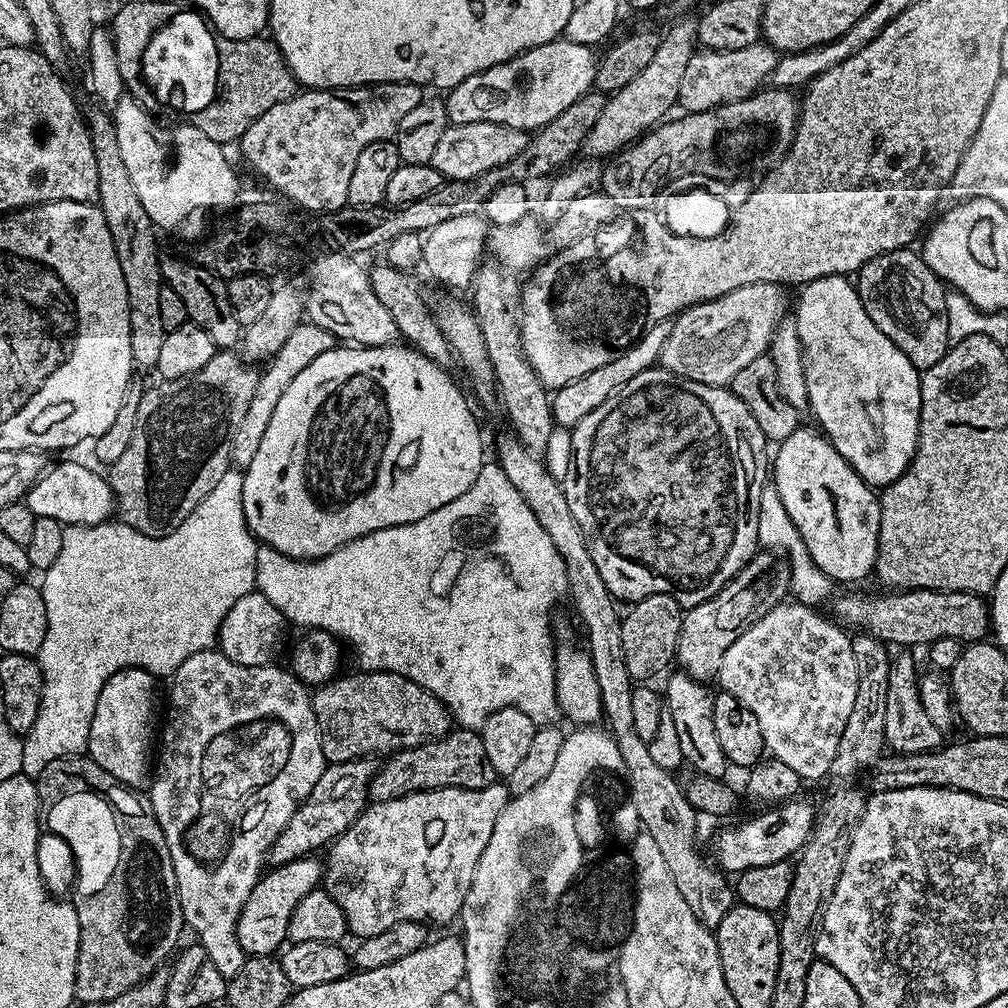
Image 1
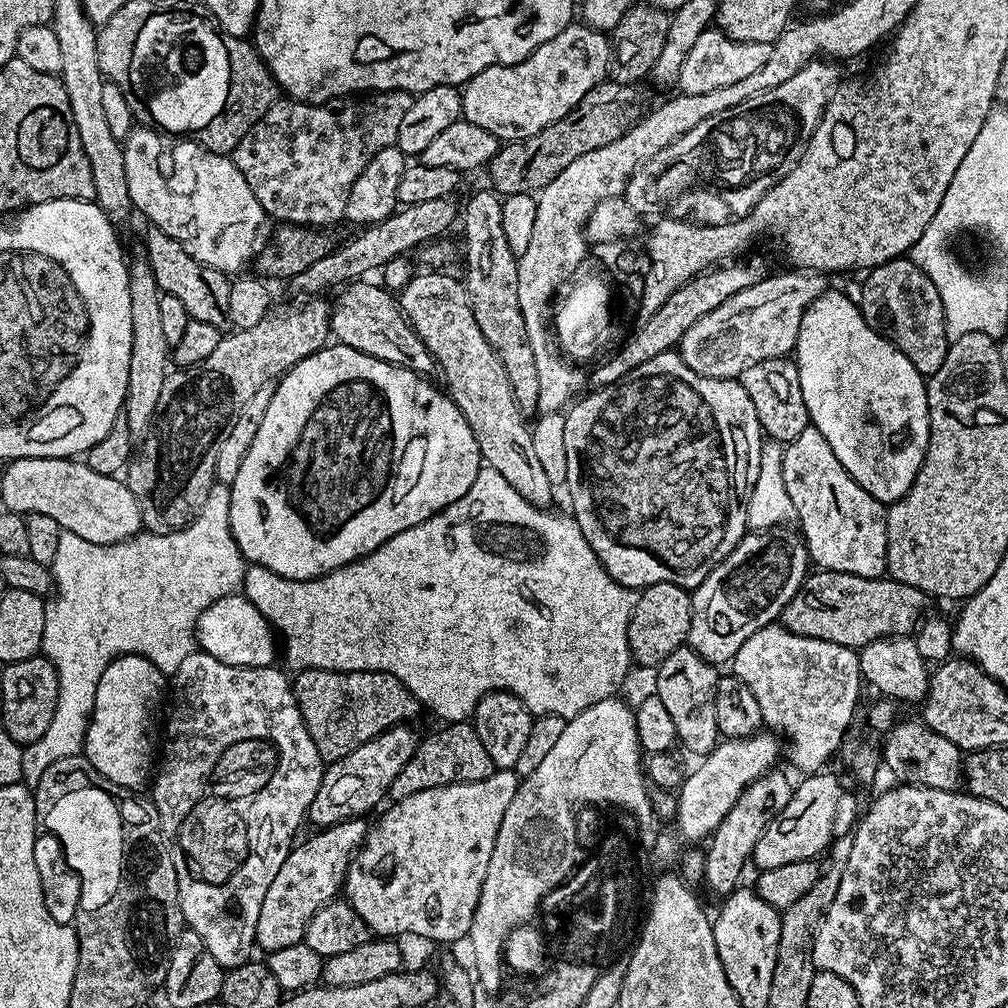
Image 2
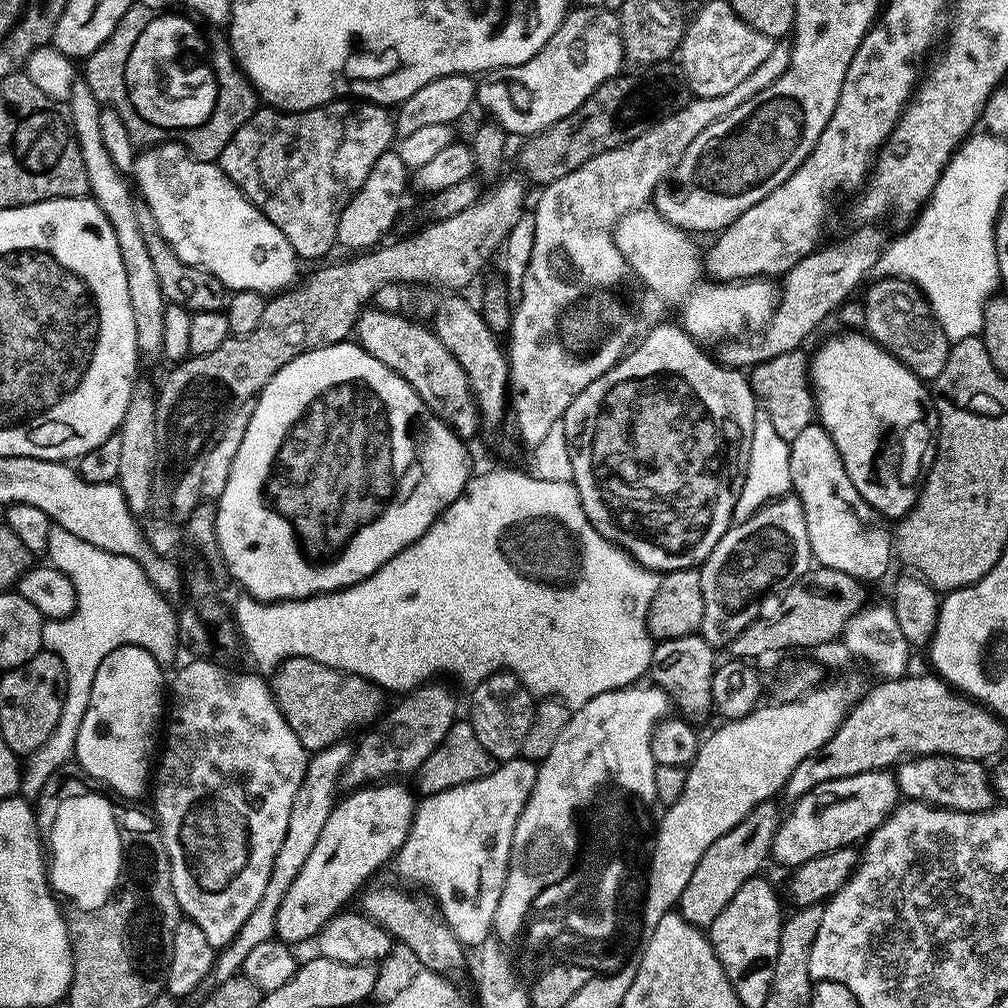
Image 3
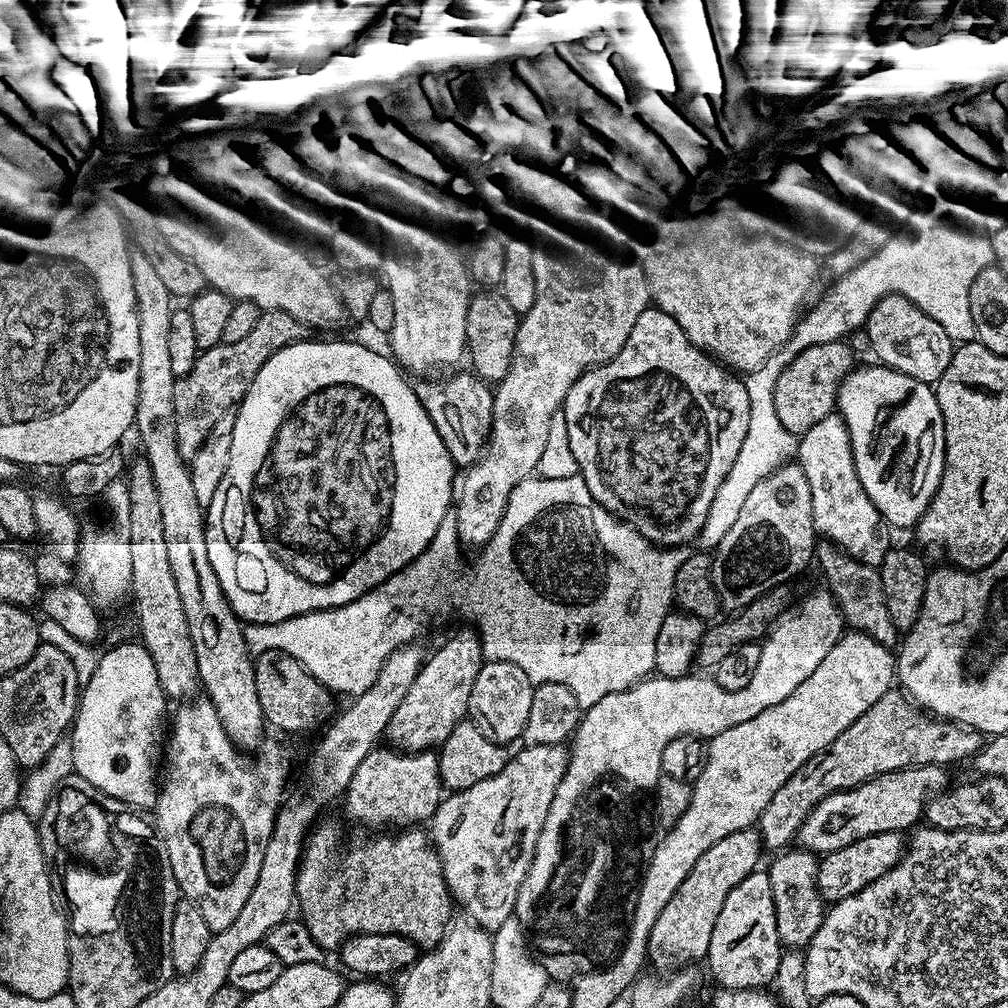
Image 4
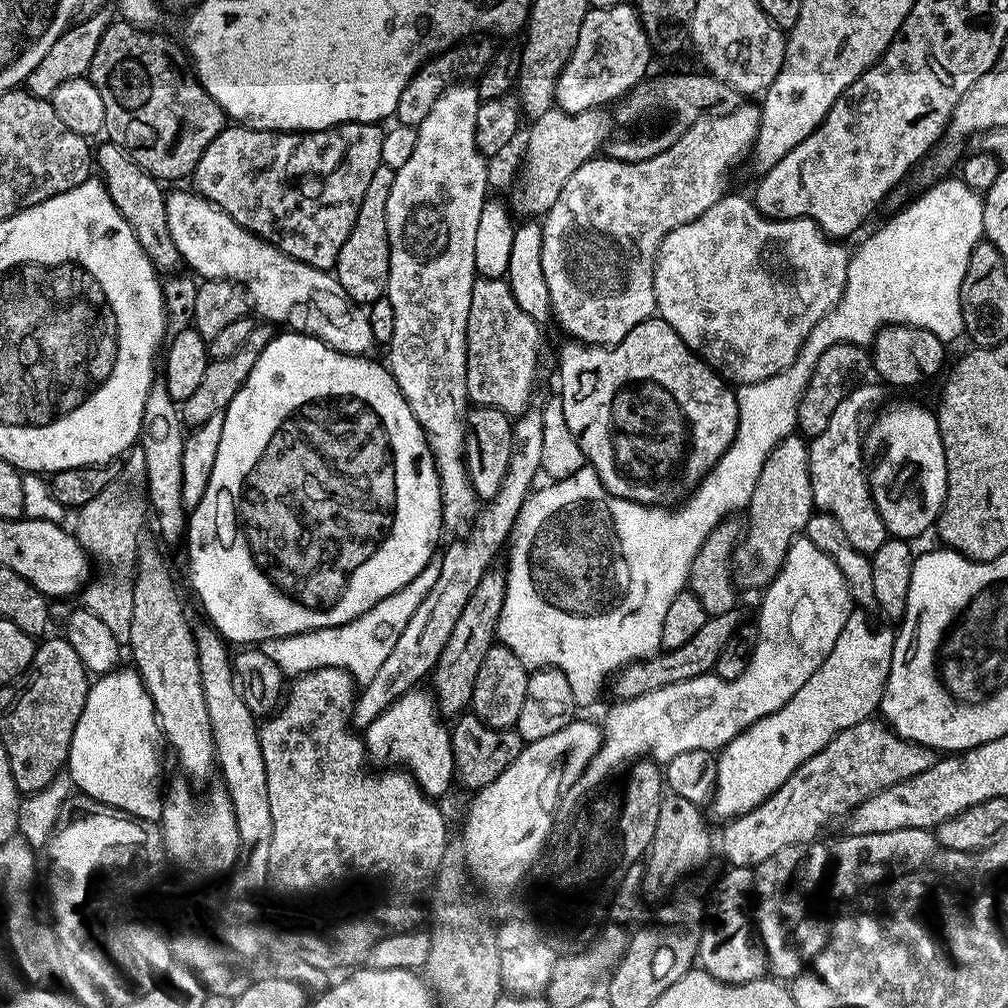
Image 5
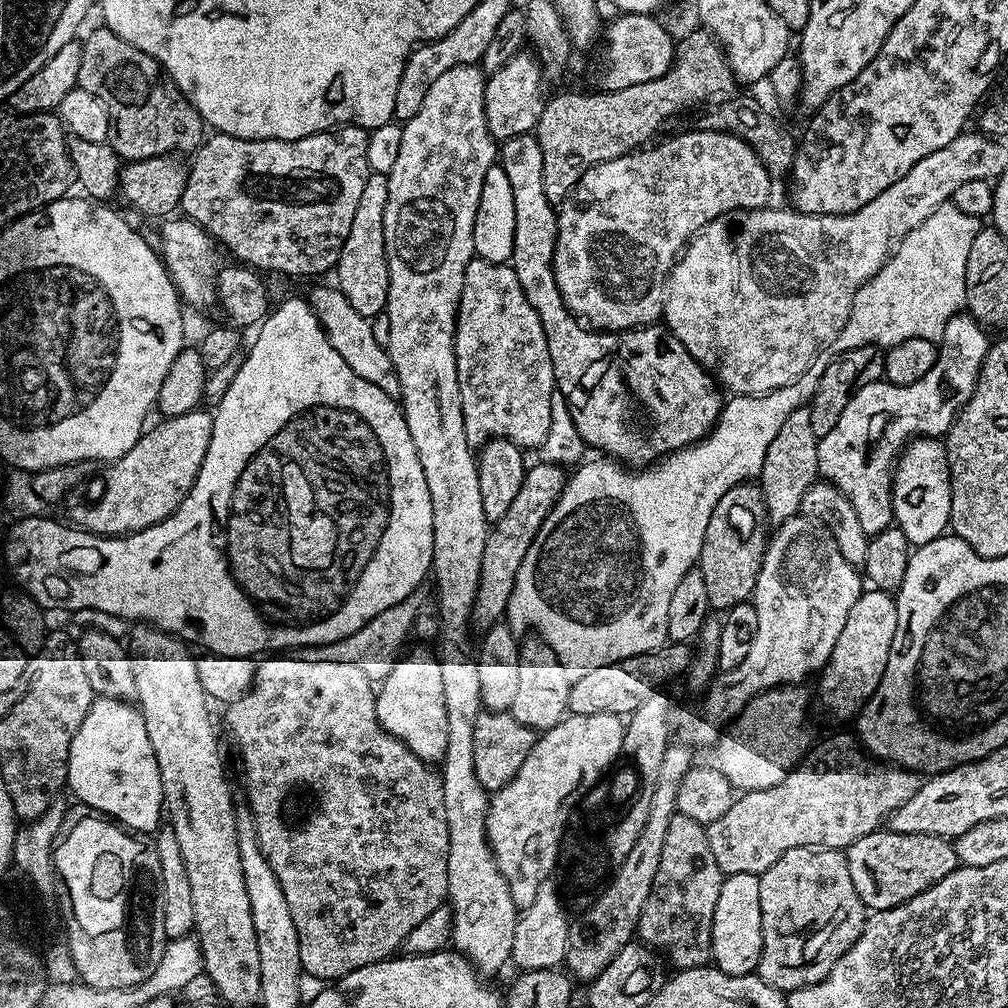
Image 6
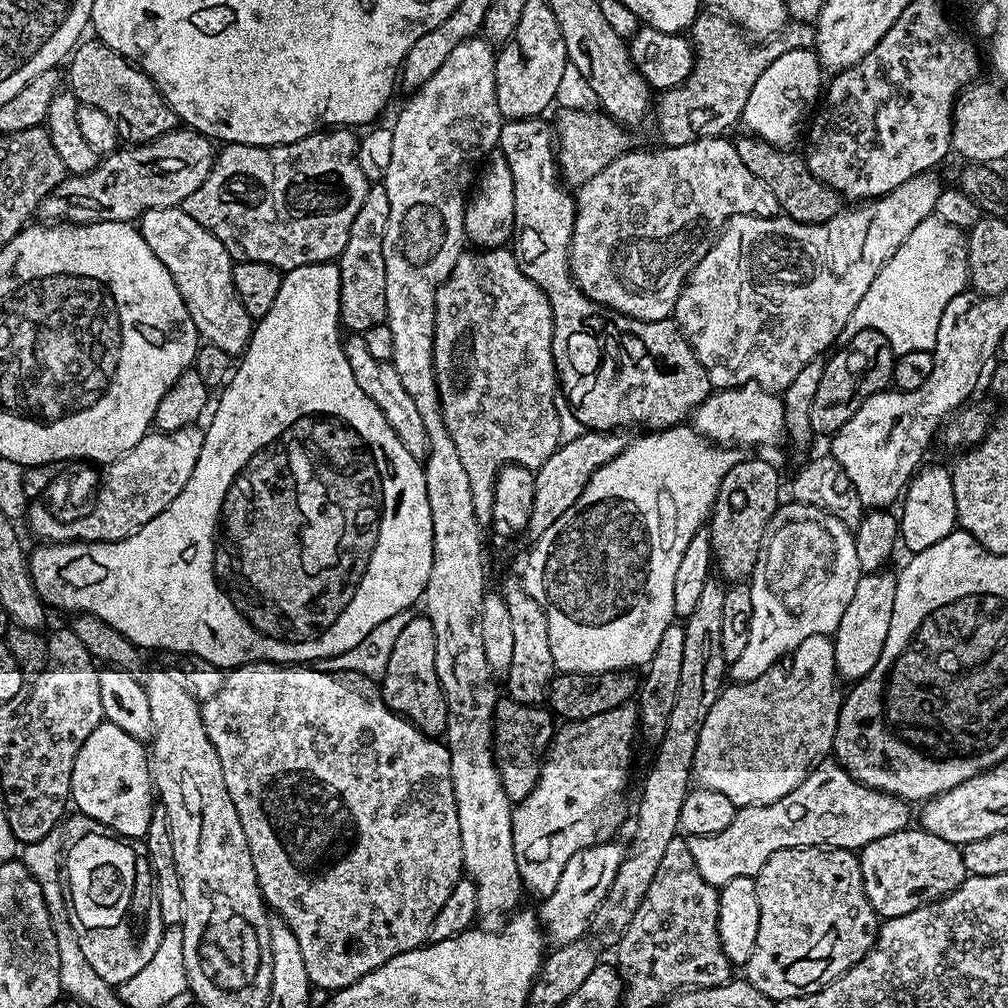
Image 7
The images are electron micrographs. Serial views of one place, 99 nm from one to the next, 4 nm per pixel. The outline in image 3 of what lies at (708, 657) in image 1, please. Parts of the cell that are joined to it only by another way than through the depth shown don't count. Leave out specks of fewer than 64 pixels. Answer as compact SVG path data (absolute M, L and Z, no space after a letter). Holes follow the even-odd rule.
M794 494L763 504L746 522L733 523L698 571L702 582L702 622L699 635L713 649L723 649L761 611L759 600L771 588L789 588L813 567L812 547L802 502Z

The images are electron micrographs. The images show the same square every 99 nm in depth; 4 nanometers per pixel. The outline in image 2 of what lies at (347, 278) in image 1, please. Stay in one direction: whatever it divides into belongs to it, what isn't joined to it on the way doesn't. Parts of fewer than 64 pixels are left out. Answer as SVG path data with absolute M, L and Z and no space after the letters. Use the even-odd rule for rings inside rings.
M352 282L343 289L330 308L330 332L339 343L362 354L370 354L382 362L397 364L412 372L428 374L436 368L436 360L426 350L422 338L402 314L397 297L379 283Z

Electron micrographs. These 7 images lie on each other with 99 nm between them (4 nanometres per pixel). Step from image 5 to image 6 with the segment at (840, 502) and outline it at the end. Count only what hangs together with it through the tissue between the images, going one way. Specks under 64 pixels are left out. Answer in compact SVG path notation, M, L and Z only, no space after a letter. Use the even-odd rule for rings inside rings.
M951 316L944 327L944 338L939 341L934 366L926 370L922 379L910 382L910 386L898 386L878 378L862 386L852 393L838 422L834 422L826 435L819 437L819 475L844 491L865 533L881 532L894 520L892 486L898 448L896 452L888 436L916 436L921 432L924 438L940 438L947 433L961 408L974 394L980 368L990 347L987 335L989 333L972 316ZM868 444L876 444L876 449L871 452Z

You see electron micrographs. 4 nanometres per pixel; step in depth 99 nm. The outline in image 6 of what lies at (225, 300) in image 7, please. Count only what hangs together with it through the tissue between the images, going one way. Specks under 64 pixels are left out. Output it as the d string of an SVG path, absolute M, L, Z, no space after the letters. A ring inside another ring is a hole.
M168 218L160 228L160 244L158 252L168 269L168 277L180 293L181 301L192 308L208 308L217 303L216 277L222 267L220 256L216 253L217 241L209 236L202 226L187 218Z

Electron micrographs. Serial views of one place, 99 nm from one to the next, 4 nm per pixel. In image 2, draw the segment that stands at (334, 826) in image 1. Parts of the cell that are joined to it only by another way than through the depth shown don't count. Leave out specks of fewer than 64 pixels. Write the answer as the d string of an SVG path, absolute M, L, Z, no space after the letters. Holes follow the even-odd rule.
M395 724L390 730L370 738L370 742L362 742L358 750L350 750L346 758L331 761L325 767L318 794L314 794L308 807L307 823L316 824L312 826L317 829L329 828L338 822L367 817L371 808L379 809L385 803L390 786L394 778L398 778L402 766L414 758L417 743L418 735L412 726Z

